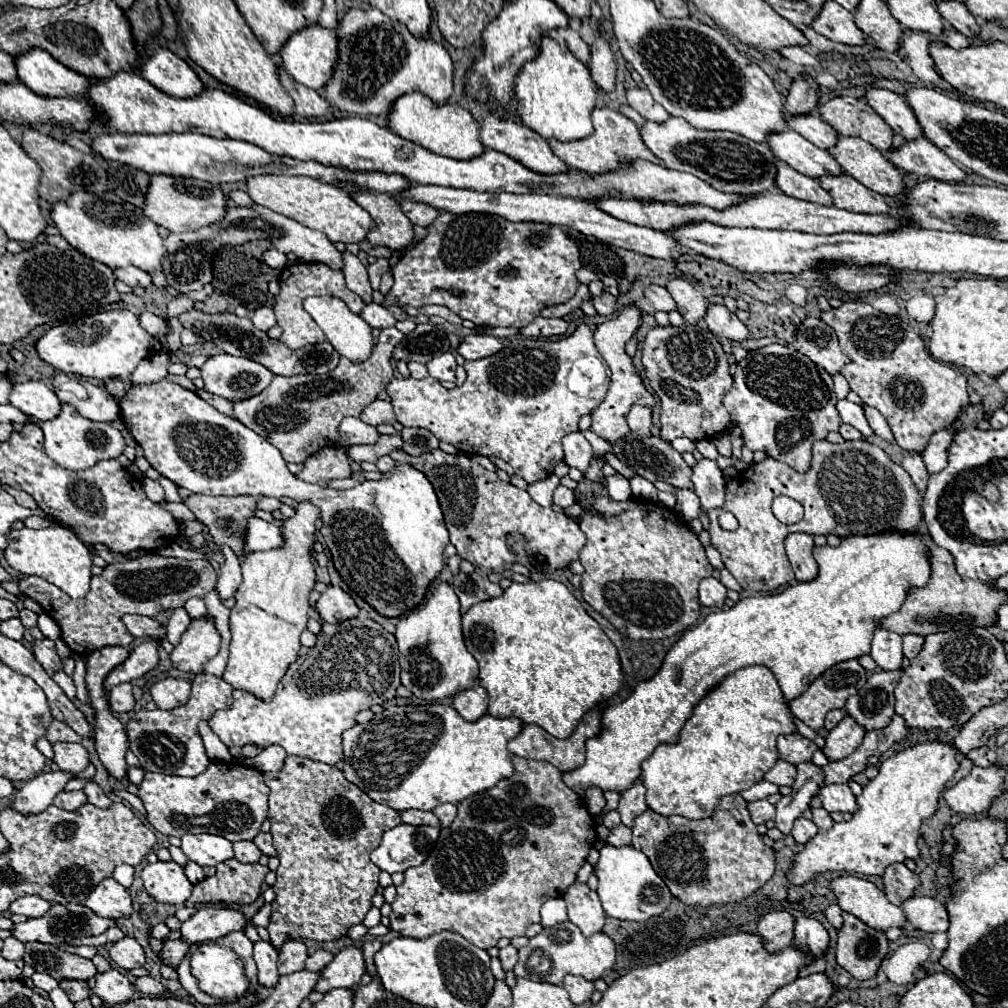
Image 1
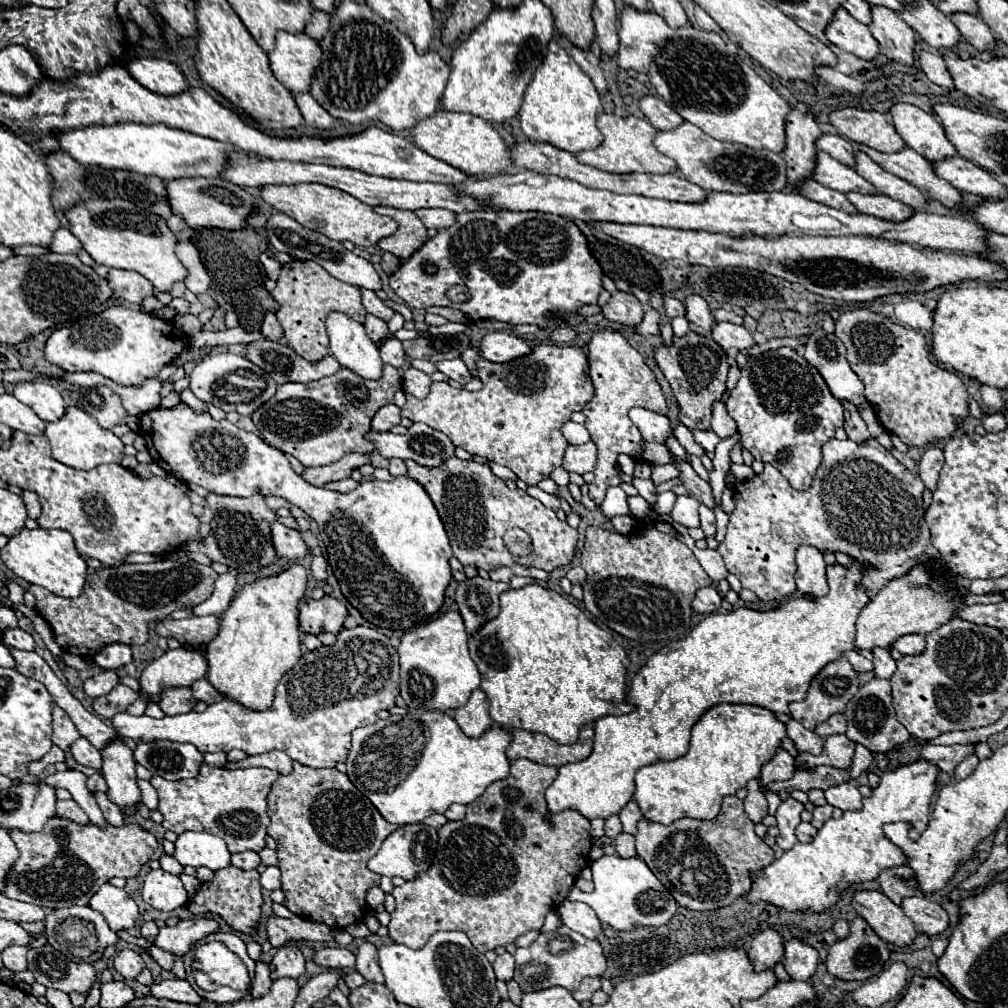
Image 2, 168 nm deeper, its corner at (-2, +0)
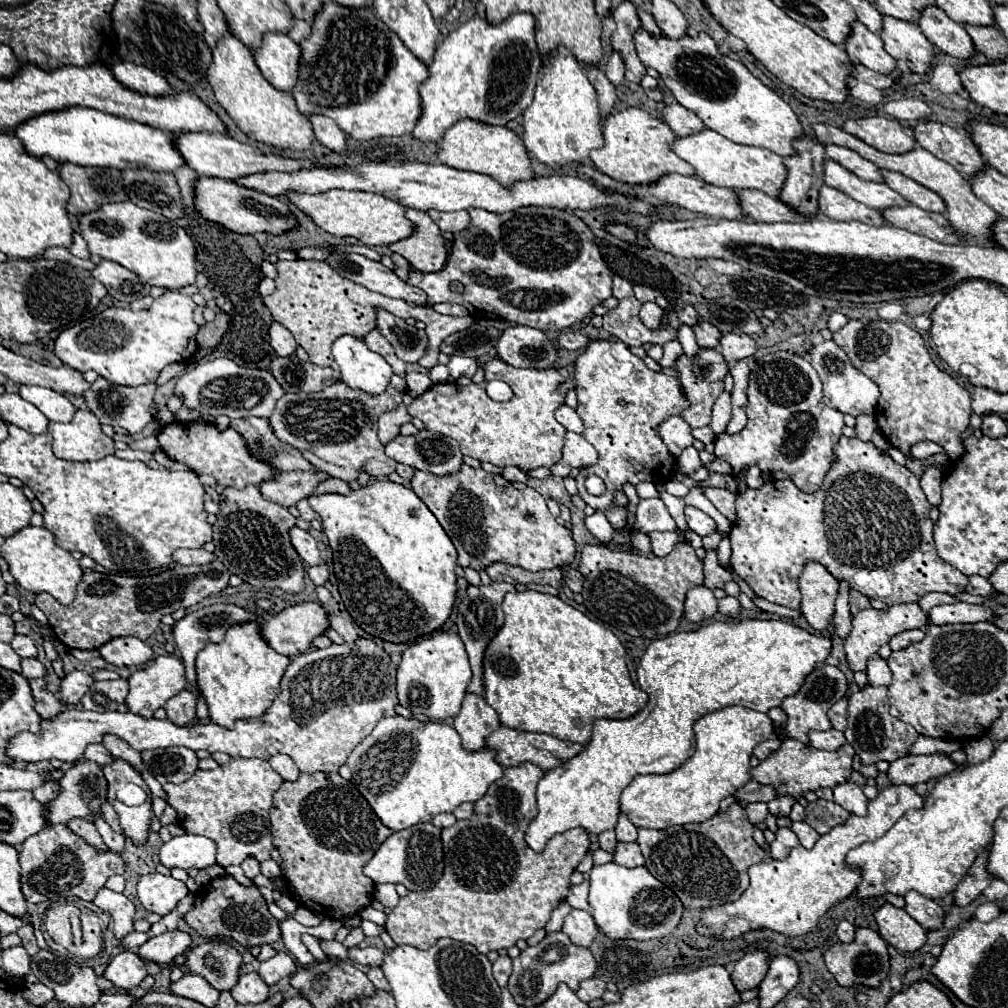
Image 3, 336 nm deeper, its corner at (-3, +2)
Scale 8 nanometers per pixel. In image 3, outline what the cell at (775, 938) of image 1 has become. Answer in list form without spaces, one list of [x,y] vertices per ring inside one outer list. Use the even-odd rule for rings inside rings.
[[[760,950],[750,952],[744,958],[740,958],[734,964],[734,970],[730,974],[730,978],[734,982],[734,988],[738,992],[756,988],[756,984],[760,984],[760,980],[764,978],[764,968],[768,968],[768,964],[770,964],[768,954],[760,952]]]

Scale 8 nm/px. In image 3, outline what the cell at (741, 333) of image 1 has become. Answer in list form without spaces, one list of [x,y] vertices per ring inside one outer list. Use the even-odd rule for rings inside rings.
[[[730,332],[720,338],[720,352],[726,358],[726,362],[738,362],[738,360],[754,356],[756,342],[750,336]]]

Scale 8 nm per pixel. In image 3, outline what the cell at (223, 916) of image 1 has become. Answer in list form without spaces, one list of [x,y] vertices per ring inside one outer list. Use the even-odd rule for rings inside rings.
[[[172,930],[150,938],[146,944],[142,944],[136,950],[136,956],[154,964],[170,964],[188,946],[190,946],[190,936],[186,932]]]

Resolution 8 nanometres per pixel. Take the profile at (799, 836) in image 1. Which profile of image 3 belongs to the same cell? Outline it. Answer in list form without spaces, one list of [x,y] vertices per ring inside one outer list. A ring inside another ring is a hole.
[[[794,822],[794,824],[792,824],[792,832],[794,832],[796,838],[800,840],[800,846],[804,846],[806,850],[810,850],[810,848],[816,844],[816,840],[818,840],[816,830],[814,830],[812,826],[808,826],[806,822]]]

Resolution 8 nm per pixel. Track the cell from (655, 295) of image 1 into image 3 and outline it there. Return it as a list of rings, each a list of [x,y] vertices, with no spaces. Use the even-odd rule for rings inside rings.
[[[684,306],[684,310],[680,312],[680,322],[688,324],[688,326],[696,326],[698,324],[698,312],[694,306]]]

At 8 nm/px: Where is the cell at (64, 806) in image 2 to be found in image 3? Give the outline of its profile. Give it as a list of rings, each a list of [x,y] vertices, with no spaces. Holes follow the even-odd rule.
[[[70,820],[68,828],[74,834],[78,834],[82,840],[86,840],[96,852],[106,852],[108,850],[108,846],[104,844],[102,836],[98,834],[98,830],[96,830],[96,826],[92,822],[86,822],[86,820]]]

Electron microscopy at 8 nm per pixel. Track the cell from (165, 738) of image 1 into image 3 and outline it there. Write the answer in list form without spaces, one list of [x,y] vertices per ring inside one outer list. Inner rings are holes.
[[[174,748],[174,750],[146,750],[142,760],[148,772],[162,784],[186,782],[198,768],[196,752],[188,748]]]

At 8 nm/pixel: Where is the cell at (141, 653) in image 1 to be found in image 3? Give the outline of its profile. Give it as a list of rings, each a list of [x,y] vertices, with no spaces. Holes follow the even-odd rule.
[[[70,672],[70,674],[66,674],[60,682],[62,702],[78,704],[80,698],[84,696],[84,692],[88,692],[92,682],[94,682],[94,678],[90,676],[90,672]]]

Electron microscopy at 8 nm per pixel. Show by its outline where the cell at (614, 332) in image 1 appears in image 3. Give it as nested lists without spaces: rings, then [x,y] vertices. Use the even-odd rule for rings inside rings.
[[[594,340],[574,362],[574,380],[576,380],[576,394],[578,394],[578,416],[584,422],[584,438],[596,448],[598,452],[598,462],[592,466],[586,466],[580,470],[576,482],[578,482],[578,494],[580,498],[592,506],[594,510],[600,510],[606,514],[608,522],[612,524],[614,530],[622,530],[628,526],[626,522],[626,506],[616,506],[614,504],[614,492],[622,490],[622,486],[628,482],[632,486],[640,484],[640,482],[668,482],[674,474],[676,468],[676,458],[670,454],[670,450],[666,448],[666,444],[662,442],[662,438],[658,436],[658,426],[674,416],[674,414],[682,414],[690,402],[686,398],[686,394],[682,392],[682,386],[678,382],[678,378],[666,376],[662,372],[654,372],[650,370],[642,358],[634,356],[628,346],[620,340]],[[584,474],[598,474],[604,482],[608,492],[602,494],[600,498],[586,498],[586,488],[584,488]]]

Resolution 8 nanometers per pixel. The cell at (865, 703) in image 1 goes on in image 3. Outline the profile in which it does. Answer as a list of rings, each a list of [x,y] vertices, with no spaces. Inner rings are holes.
[[[866,686],[864,690],[856,692],[856,694],[850,694],[850,704],[848,704],[848,728],[844,732],[848,744],[856,750],[858,758],[862,764],[876,764],[880,760],[886,760],[886,762],[894,762],[898,758],[904,758],[908,756],[908,750],[910,746],[916,742],[918,738],[918,732],[894,718],[890,712],[888,712],[888,688],[872,688],[872,686]]]

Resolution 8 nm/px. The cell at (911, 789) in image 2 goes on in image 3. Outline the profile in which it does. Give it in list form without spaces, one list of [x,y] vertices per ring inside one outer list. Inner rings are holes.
[[[888,786],[868,804],[868,816],[850,816],[846,824],[838,824],[828,834],[820,836],[812,850],[796,846],[782,862],[764,860],[748,868],[750,886],[742,892],[742,896],[734,902],[702,910],[696,932],[702,936],[722,936],[724,940],[732,940],[750,930],[766,928],[786,936],[802,936],[814,930],[820,916],[824,916],[836,902],[850,896],[860,882],[860,874],[844,864],[844,856],[864,842],[878,840],[908,808],[920,808],[920,804],[922,798],[912,786]]]

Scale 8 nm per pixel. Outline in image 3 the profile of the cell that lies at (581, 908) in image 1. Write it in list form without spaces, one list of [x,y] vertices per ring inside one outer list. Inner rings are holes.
[[[572,910],[572,912],[566,916],[566,922],[564,922],[564,926],[562,926],[562,932],[570,936],[572,944],[588,948],[588,946],[592,944],[592,940],[596,938],[598,928],[596,928],[596,922],[592,920],[592,914],[590,914],[590,912]]]

